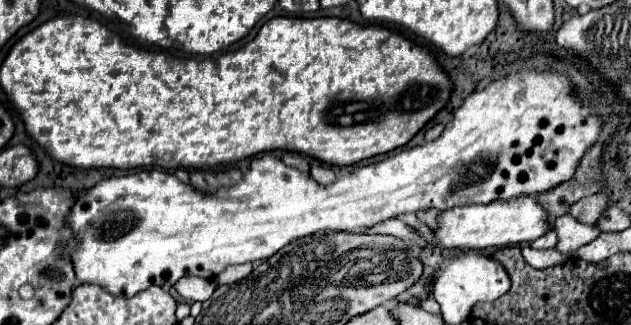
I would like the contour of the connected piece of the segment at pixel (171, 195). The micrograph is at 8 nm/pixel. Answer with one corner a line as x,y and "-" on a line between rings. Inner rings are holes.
522,71
518,75
508,75
488,85
484,91
466,97
438,139
358,167
350,175
336,179
332,185
318,185
308,173
286,167
274,155
254,159
250,173
242,183
211,193
196,191
174,175
156,169
102,179
84,195
78,195
66,215
72,237
78,237
78,249
72,251
76,279
80,283
104,287
114,297
130,299
152,285
172,287
184,275
212,279
228,265
268,259
292,239
316,231
334,229
356,233
400,213
416,213
428,207
448,209
454,205
490,203
494,199
548,191
574,175
584,151
596,143
600,133
600,119
594,109
582,107
570,91
570,81
552,71

